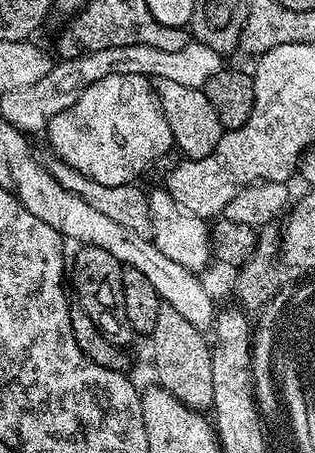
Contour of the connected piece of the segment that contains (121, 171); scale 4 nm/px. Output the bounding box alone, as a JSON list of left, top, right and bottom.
[47,75,174,185]

